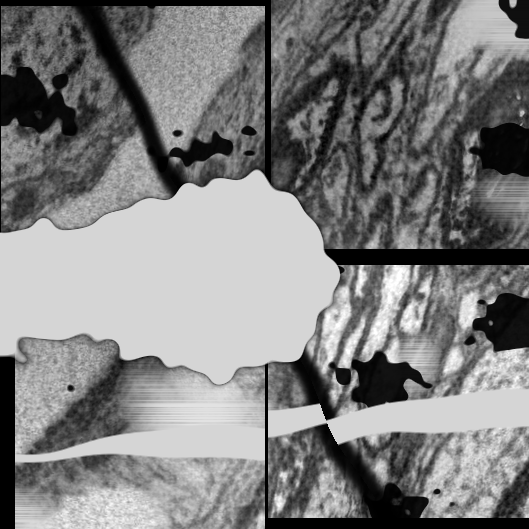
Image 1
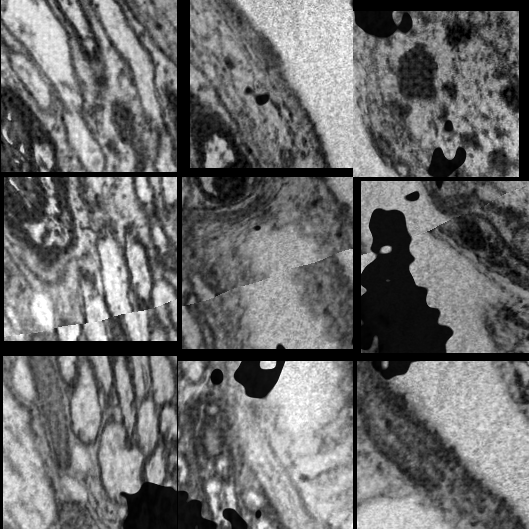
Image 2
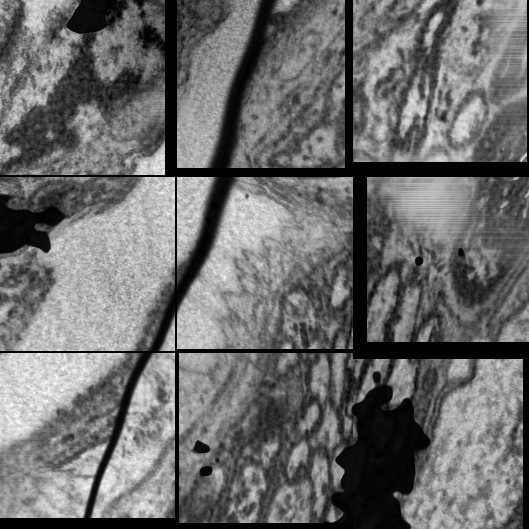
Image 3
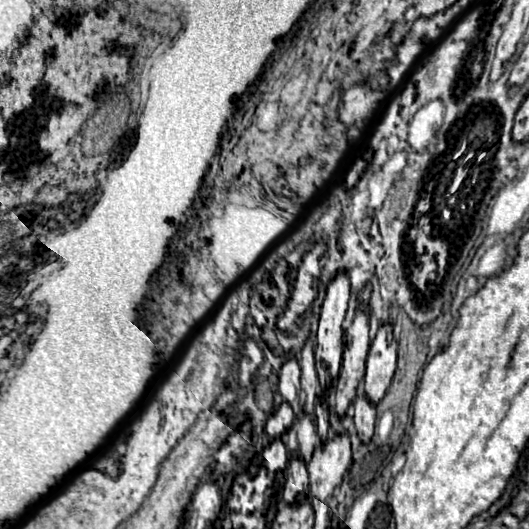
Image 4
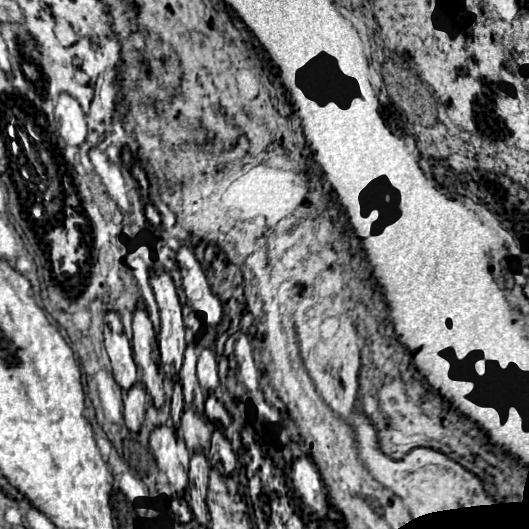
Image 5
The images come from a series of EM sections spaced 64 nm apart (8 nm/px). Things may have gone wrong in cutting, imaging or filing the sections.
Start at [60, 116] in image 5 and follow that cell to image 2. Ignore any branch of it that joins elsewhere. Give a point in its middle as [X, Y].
[41, 91]

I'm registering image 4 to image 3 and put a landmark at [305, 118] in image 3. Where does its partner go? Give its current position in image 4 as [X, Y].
[309, 142]

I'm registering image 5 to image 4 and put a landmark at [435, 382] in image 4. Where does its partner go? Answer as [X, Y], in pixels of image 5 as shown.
[60, 364]

